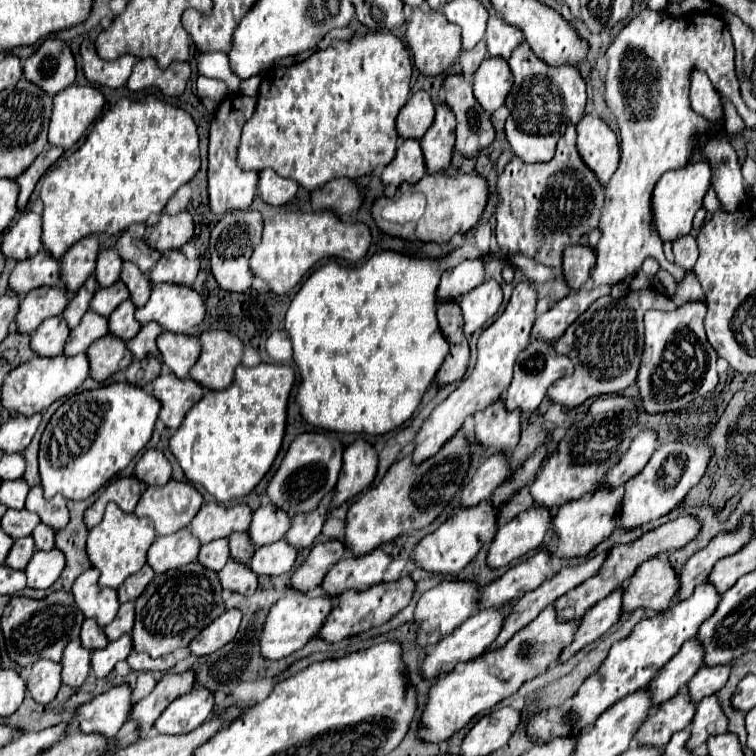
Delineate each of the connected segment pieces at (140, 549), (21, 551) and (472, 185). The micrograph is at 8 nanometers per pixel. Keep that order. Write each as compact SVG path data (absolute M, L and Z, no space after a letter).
M109 503L103 521L89 531L87 539L87 555L93 567L101 571L99 585L117 589L129 575L137 573L147 563L147 551L155 537L157 533L151 521L147 521L145 517L137 517L135 513L125 513L115 503Z
M29 535L29 537L23 537L23 539L19 539L19 541L13 543L13 547L11 547L5 563L9 567L13 567L13 569L25 569L27 563L31 561L33 553L35 553L35 541Z
M433 173L425 175L419 183L411 185L411 191L421 191L427 197L427 207L425 213L419 221L401 225L399 229L387 229L381 227L381 231L397 237L407 237L407 239L421 239L421 241L435 241L435 243L447 243L455 233L467 233L477 225L477 221L483 215L483 209L489 201L489 185L487 179L479 173L459 173L455 177L447 177L443 173Z

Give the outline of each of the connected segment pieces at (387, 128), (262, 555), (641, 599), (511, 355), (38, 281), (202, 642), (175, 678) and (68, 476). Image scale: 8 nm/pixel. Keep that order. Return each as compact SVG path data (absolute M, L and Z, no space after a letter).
M367 33L367 35L355 35L351 41L339 41L333 43L331 47L323 49L323 51L315 51L309 59L293 65L293 67L273 67L271 71L267 71L267 75L261 81L259 87L259 97L257 97L257 109L253 113L253 117L245 123L243 127L243 137L241 137L241 145L239 145L239 167L245 171L261 171L261 169L275 169L281 177L289 177L295 179L303 189L307 191L315 191L319 189L319 185L325 185L327 181L335 179L335 177L349 177L349 179L357 179L363 177L367 173L371 173L377 165L387 165L393 155L395 155L395 147L397 147L397 129L395 129L395 117L399 113L399 109L405 105L405 101L409 99L409 83L411 83L411 73L413 73L413 63L411 63L411 53L407 49L407 45L395 37L393 33Z
M281 539L257 549L249 565L259 575L281 575L293 567L295 559L297 549L293 545L287 545L287 539Z
M657 555L639 565L635 575L627 583L623 595L623 613L635 611L639 607L663 611L671 607L673 599L679 595L679 589L679 573L671 567L669 557Z
M521 281L515 285L513 295L503 311L501 317L497 317L495 323L491 323L487 329L481 331L479 335L479 343L477 343L477 363L473 373L461 381L461 385L443 401L439 403L433 413L429 415L429 419L423 423L421 431L417 433L415 439L415 451L413 451L413 461L425 461L427 457L433 457L443 441L447 441L447 437L453 437L455 431L463 425L465 417L485 409L487 405L491 405L491 401L495 401L511 383L513 377L513 365L517 361L517 355L527 347L527 341L531 341L531 329L537 317L537 289L533 285L533 281Z
M41 249L37 255L23 259L15 265L9 285L19 295L29 293L35 287L43 285L59 285L61 283L61 261L51 257L45 249Z
M239 609L225 611L207 629L203 629L203 633L199 633L199 637L195 637L195 641L191 641L191 645L189 645L191 653L209 655L209 653L215 653L217 649L221 649L225 643L229 643L237 635L241 617L243 617L243 613Z
M193 671L165 673L161 677L161 681L155 685L155 689L147 697L143 697L141 701L137 701L133 705L131 717L135 721L139 721L141 737L145 737L149 733L149 729L153 727L153 721L157 721L157 717L167 709L167 705L175 697L185 695L193 689L195 689L195 673Z
M125 381L67 397L41 437L39 473L45 497L63 493L65 499L87 499L93 495L147 445L157 417L159 399Z

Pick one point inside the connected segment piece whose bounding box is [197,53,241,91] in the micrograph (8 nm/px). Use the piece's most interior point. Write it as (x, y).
(216, 65)

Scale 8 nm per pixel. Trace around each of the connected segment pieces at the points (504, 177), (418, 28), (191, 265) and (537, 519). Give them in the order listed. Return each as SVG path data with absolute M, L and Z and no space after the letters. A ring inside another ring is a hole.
M569 125L557 143L557 153L547 163L525 163L513 157L499 177L501 207L497 211L497 243L507 253L523 253L537 263L549 267L563 265L563 251L579 243L587 231L599 225L601 207L605 201L605 187L597 175L583 163L575 147L575 127ZM521 197L525 209L521 217L511 213L511 201Z
M423 3L423 5L413 9L411 19L407 21L405 41L411 47L411 53L413 53L413 59L415 59L415 67L425 75L445 73L455 63L459 53L463 51L459 27L449 23L443 13L439 13L435 9L429 9L427 3Z
M165 251L157 265L151 269L149 279L153 285L157 283L179 283L193 285L199 273L199 259L187 259L183 251Z
M539 505L519 513L513 521L499 527L487 555L487 565L499 569L509 565L513 559L537 549L543 543L545 533L553 529L551 509Z

